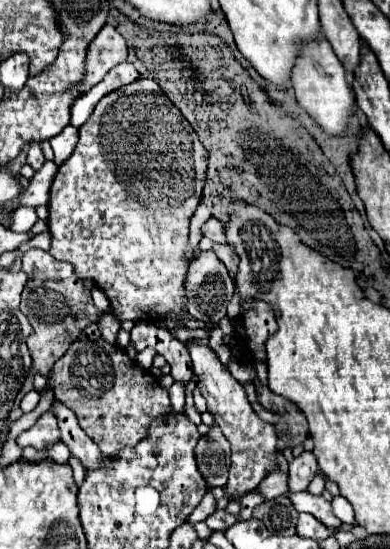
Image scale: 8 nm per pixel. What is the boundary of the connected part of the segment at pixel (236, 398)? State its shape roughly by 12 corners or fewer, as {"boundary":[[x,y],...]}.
{"boundary":[[184,342],[208,412],[232,444],[230,498],[278,468],[276,428],[216,352]]}

